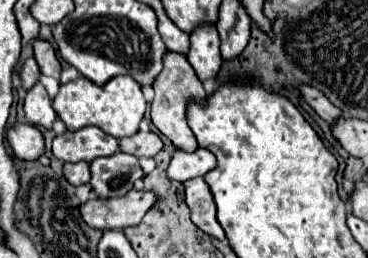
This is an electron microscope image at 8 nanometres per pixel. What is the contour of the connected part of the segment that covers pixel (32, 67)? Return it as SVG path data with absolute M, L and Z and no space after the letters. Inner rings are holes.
M29 58L21 70L21 80L23 80L23 88L25 90L31 90L37 82L39 82L39 76L41 76L41 70L37 70L37 62L35 58Z

